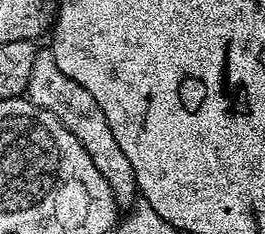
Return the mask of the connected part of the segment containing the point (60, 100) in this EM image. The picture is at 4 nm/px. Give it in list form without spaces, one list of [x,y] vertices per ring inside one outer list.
[[[36,52],[33,59],[33,71],[29,71],[26,96],[37,107],[53,114],[79,140],[81,147],[85,147],[89,159],[93,159],[93,163],[97,163],[97,171],[101,171],[101,175],[105,175],[109,187],[115,193],[115,204],[119,206],[120,210],[130,210],[139,193],[133,163],[129,163],[129,159],[125,159],[125,151],[121,151],[117,139],[113,139],[113,130],[109,127],[109,123],[105,123],[105,111],[101,107],[97,107],[97,99],[93,99],[93,95],[89,95],[89,91],[85,91],[85,87],[81,83],[77,83],[77,79],[73,79],[65,71],[61,71],[54,52]]]

